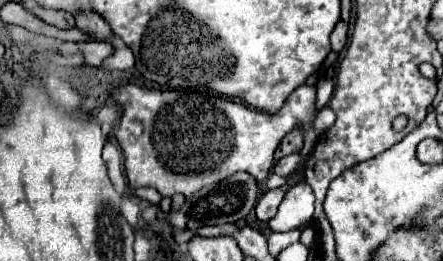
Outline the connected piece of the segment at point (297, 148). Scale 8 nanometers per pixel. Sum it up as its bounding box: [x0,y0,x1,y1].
[274,128,303,162]

